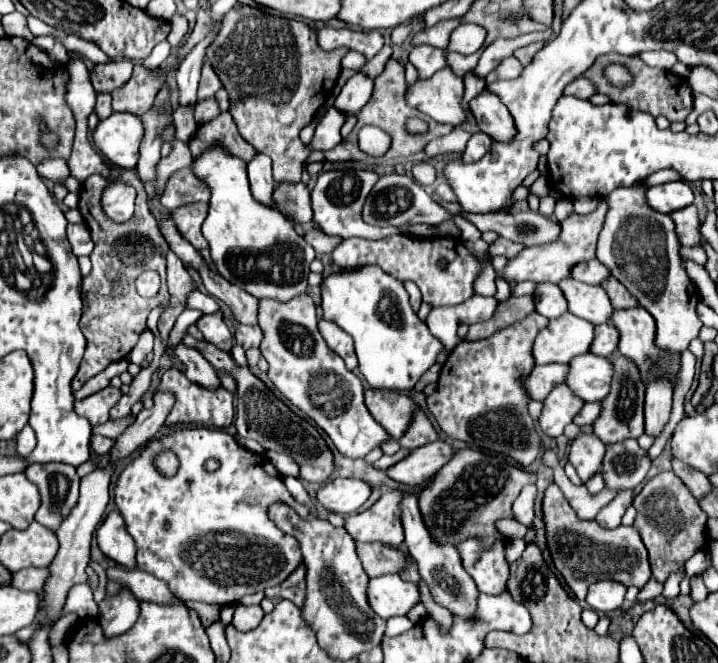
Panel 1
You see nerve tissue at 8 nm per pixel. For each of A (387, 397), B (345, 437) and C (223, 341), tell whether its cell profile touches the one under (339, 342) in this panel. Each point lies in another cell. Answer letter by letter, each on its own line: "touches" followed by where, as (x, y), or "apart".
A: apart
B: touches (331, 348)
C: apart

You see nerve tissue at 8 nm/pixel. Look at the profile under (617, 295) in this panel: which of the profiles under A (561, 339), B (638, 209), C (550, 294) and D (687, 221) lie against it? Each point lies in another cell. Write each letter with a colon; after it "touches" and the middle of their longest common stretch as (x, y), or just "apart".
A: apart
B: touches (625, 288)
C: apart
D: apart

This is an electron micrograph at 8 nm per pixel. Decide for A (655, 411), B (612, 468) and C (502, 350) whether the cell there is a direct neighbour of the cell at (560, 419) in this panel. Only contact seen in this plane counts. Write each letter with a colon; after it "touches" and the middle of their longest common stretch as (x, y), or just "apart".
A: apart
B: apart
C: touches (538, 428)

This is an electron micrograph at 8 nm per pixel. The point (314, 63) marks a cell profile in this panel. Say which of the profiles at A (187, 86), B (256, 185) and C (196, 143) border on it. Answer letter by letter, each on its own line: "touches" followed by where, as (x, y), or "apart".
A: touches (211, 41)
B: touches (271, 163)
C: touches (241, 134)

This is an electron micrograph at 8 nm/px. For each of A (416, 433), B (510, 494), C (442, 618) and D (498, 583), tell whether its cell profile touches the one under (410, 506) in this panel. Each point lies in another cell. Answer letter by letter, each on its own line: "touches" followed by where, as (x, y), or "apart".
A: apart
B: touches (428, 528)
C: touches (434, 600)
D: touches (466, 570)

